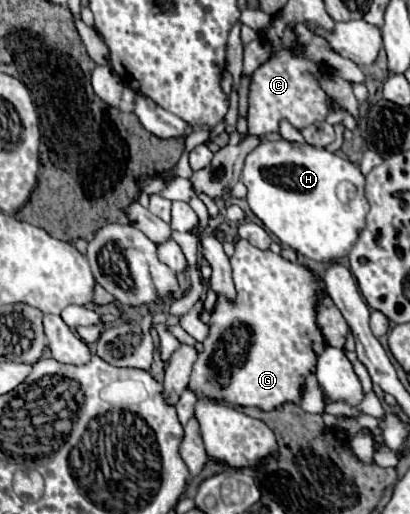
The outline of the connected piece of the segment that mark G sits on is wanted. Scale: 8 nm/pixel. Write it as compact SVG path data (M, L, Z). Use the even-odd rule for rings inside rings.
M247 240L235 244L235 254L231 258L233 282L237 288L237 300L231 304L225 298L217 298L217 306L211 314L211 332L203 342L203 352L199 352L193 364L193 374L189 388L193 388L203 398L223 398L241 406L255 406L261 410L273 410L275 406L291 400L299 402L301 380L315 370L317 356L325 348L325 338L315 322L315 306L319 300L319 284L315 284L311 270L293 264L271 250L259 250Z

